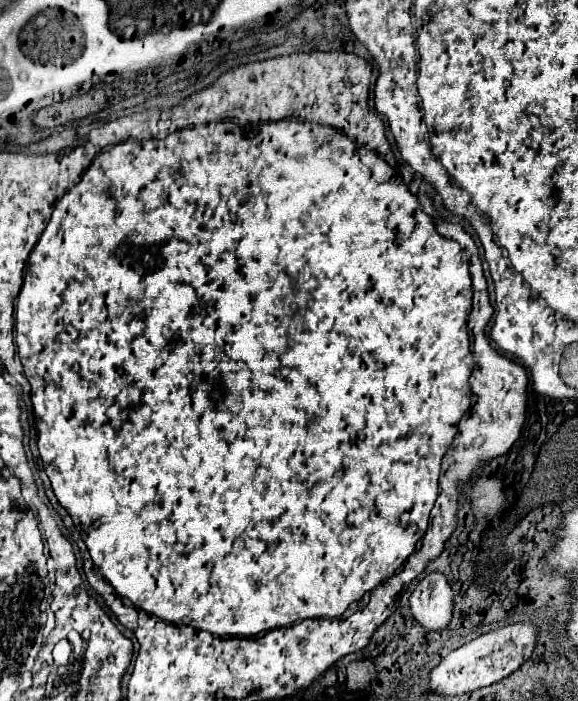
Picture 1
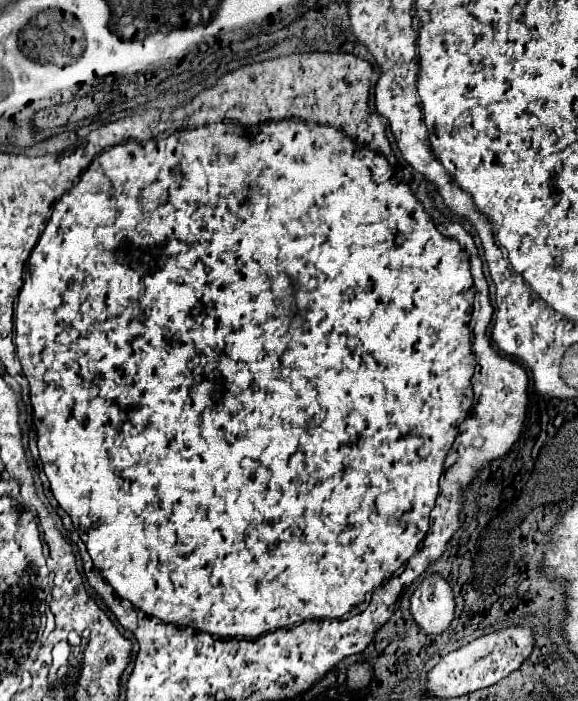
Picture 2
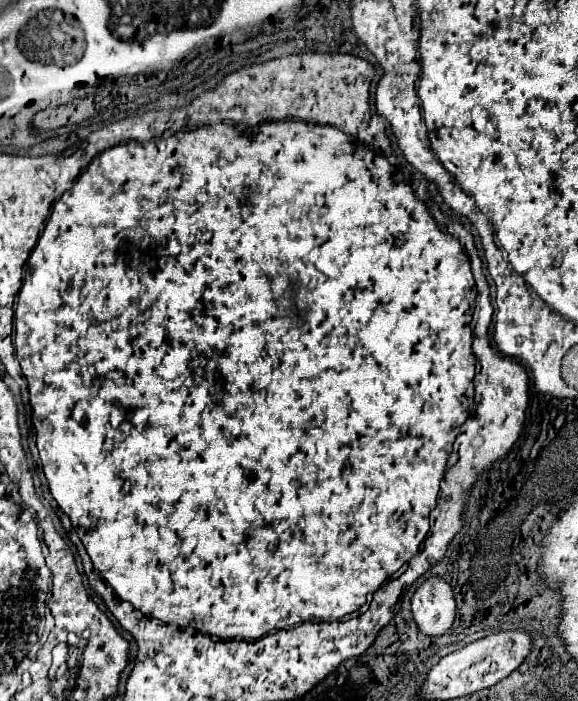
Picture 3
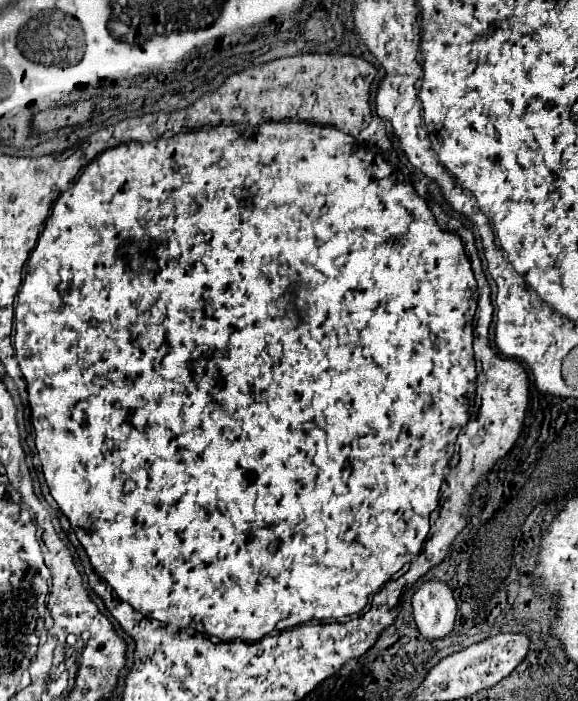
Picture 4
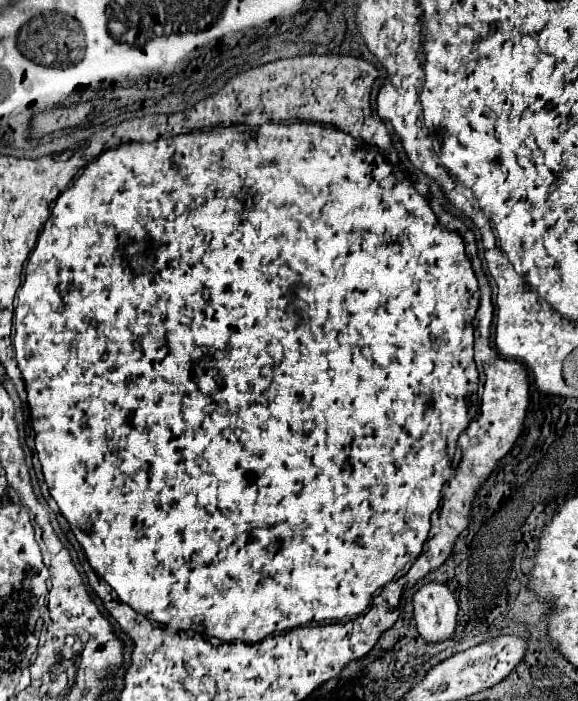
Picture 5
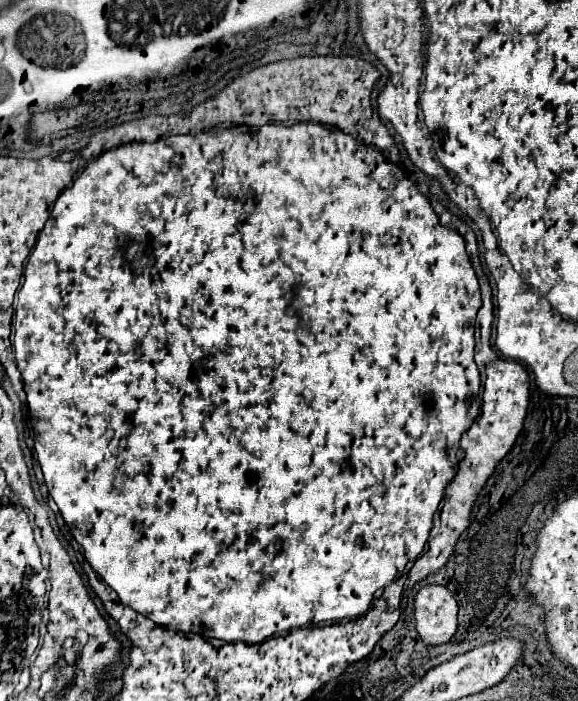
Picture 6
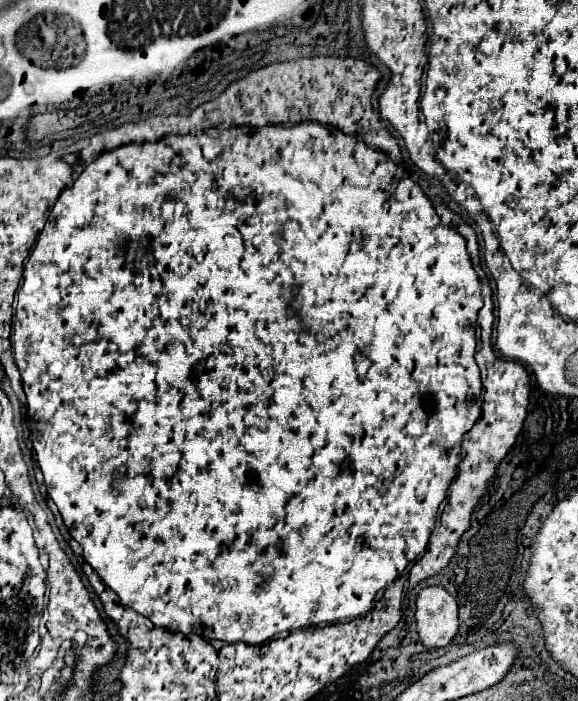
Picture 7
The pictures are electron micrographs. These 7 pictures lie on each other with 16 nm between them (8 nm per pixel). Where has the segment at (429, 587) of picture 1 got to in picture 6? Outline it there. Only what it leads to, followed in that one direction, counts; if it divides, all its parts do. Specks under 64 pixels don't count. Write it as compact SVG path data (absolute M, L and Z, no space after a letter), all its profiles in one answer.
M424 586L416 594L416 630L426 646L442 646L458 628L458 604L444 586Z

